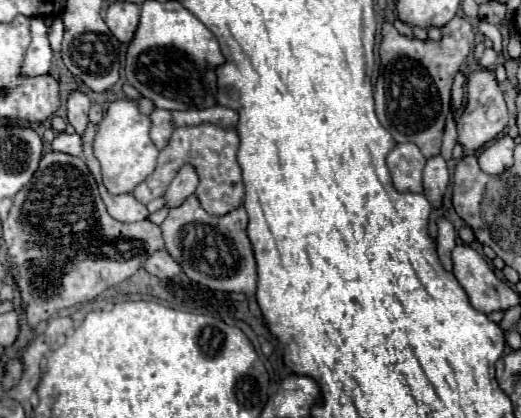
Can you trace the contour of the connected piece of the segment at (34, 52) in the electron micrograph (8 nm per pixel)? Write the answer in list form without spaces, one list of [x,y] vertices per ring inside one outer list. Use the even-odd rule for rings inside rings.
[[[32,19],[32,43],[24,59],[24,75],[44,75],[52,65],[52,47],[48,43],[48,27],[44,19]]]

